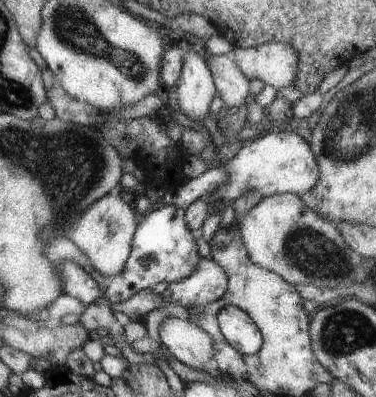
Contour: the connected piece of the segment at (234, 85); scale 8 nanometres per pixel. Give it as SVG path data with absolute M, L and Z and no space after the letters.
M207 54L205 57L208 58L209 69L225 106L239 108L245 105L245 99L250 95L250 81L242 74L238 63L227 54Z

